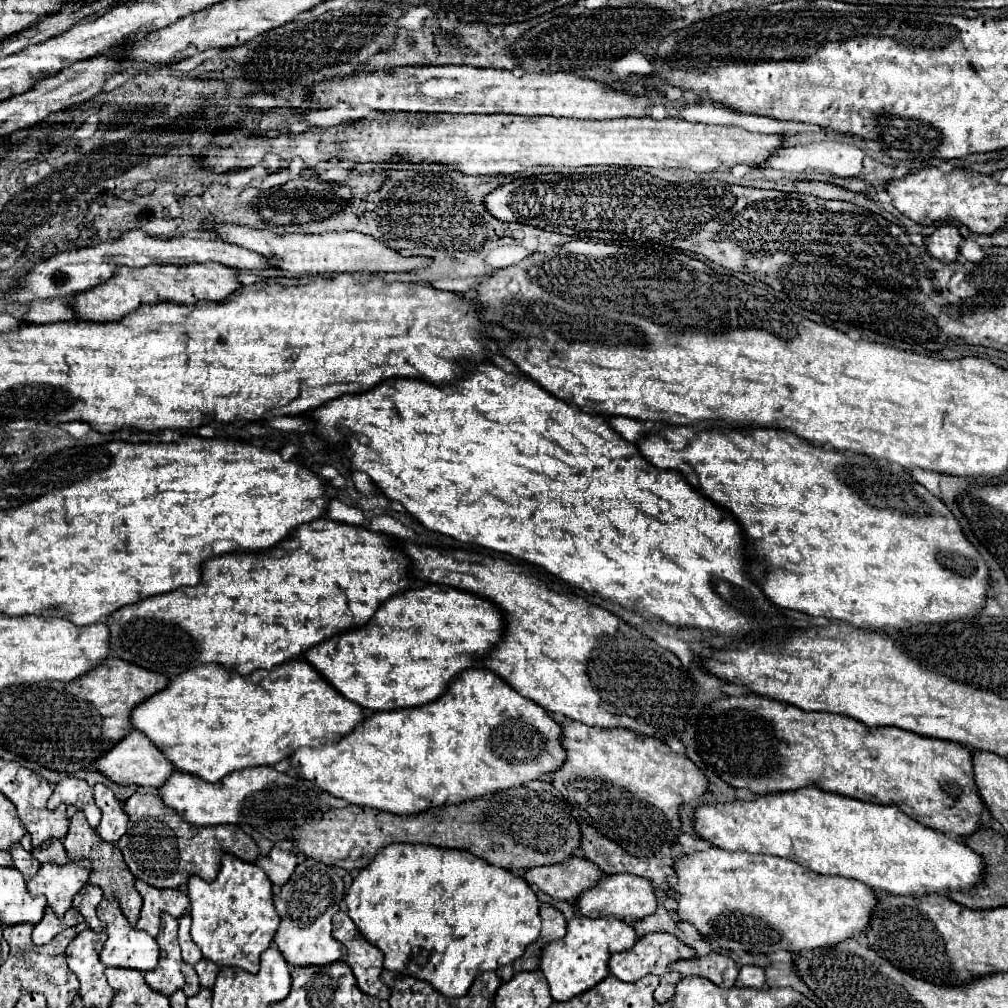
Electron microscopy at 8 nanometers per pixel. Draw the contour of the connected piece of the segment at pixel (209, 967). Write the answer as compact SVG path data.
M201 959L201 961L195 965L195 971L197 971L197 975L199 975L201 987L211 989L213 983L215 983L215 979L217 979L219 967L217 967L213 961L209 961L209 959Z

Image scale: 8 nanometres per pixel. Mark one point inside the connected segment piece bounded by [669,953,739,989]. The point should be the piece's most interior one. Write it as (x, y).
(719, 969)

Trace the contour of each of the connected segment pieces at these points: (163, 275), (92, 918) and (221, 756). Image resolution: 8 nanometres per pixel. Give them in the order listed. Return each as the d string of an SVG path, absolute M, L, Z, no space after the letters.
M215 261L207 263L193 263L193 265L149 265L149 267L119 267L113 277L109 277L105 283L91 287L89 291L75 293L71 309L77 319L85 321L117 321L129 311L135 311L137 307L155 305L157 301L171 301L179 305L191 305L201 299L209 301L221 301L233 291L241 287L235 279L235 269L225 267Z
M89 883L75 895L73 899L73 907L85 917L85 923L89 925L89 929L93 931L103 931L105 929L105 923L101 923L95 915L95 909L97 905L103 901L103 891L97 889L97 887L91 887Z
M305 659L285 661L271 671L259 669L251 675L237 675L235 671L225 671L217 665L197 665L191 671L179 673L165 689L139 703L129 715L133 729L145 733L167 761L179 771L197 775L209 783L219 781L237 769L275 765L299 747L337 743L363 719L363 709L337 693Z

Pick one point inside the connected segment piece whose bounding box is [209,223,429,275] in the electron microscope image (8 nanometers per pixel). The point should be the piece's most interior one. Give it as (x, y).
(331, 252)

